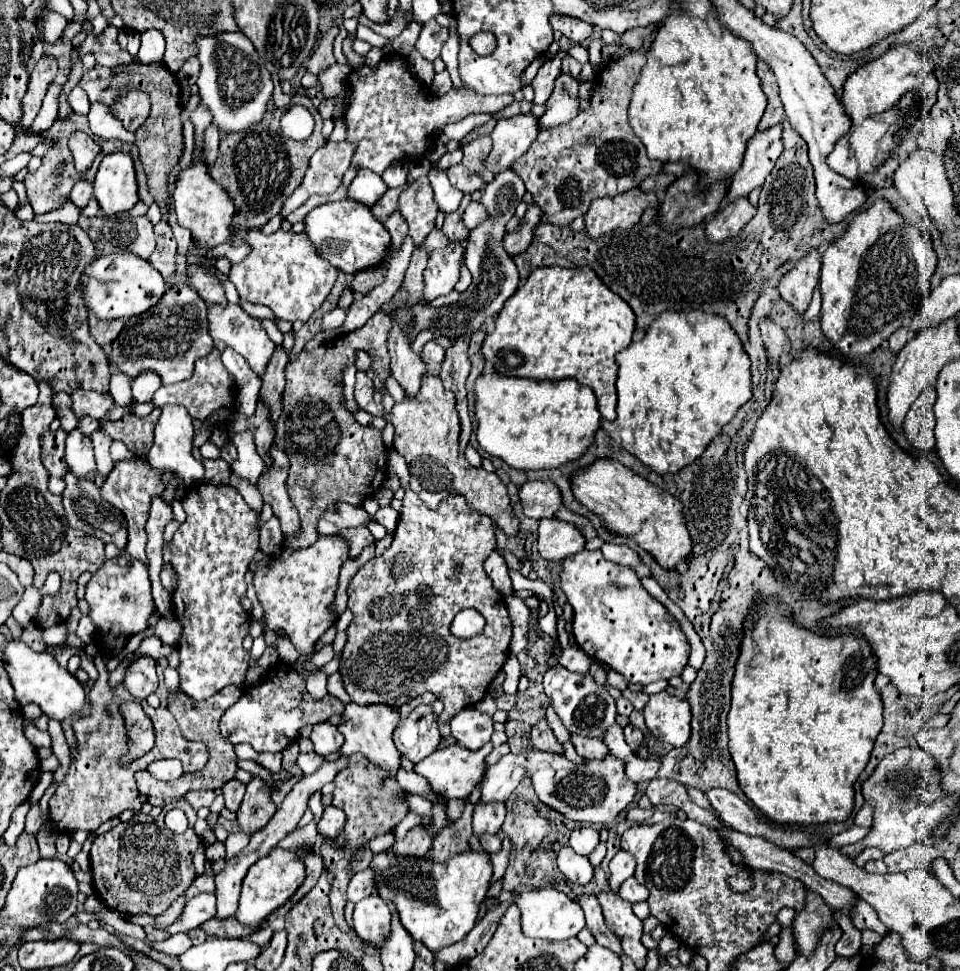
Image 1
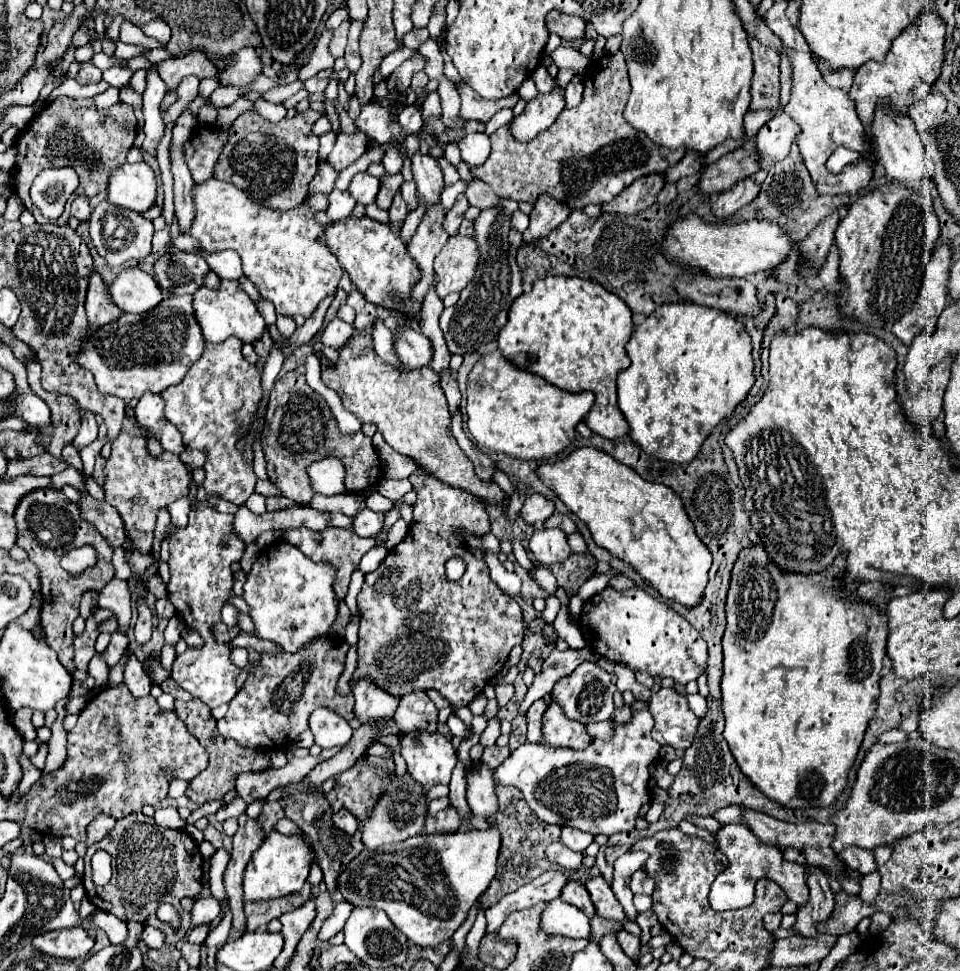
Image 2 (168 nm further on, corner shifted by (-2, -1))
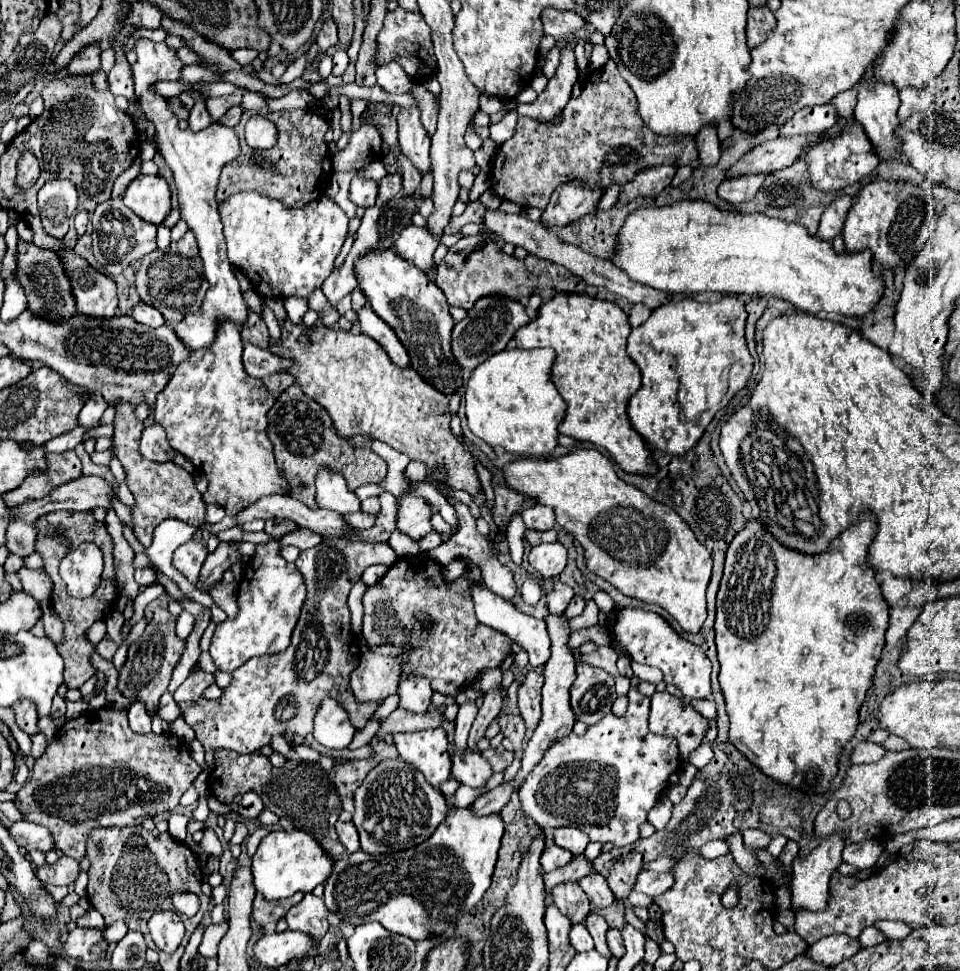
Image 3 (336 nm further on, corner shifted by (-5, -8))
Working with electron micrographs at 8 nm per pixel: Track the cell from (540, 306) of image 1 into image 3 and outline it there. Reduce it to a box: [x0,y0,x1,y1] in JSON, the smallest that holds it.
[514,293,656,475]

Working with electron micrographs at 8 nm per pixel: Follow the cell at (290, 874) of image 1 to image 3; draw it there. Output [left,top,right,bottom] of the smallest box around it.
[252,829,332,901]

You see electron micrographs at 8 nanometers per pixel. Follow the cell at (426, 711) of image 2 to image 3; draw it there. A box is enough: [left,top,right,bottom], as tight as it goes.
[398,679,432,713]

